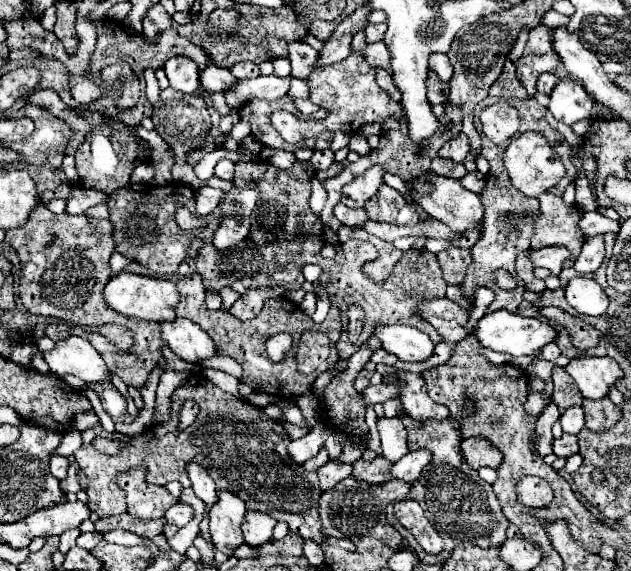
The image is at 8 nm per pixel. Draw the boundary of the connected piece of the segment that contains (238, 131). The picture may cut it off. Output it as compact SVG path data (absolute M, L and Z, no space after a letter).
M240 121L240 123L236 123L232 129L230 129L230 133L226 133L224 135L224 141L218 145L218 147L224 147L224 143L228 141L228 139L234 139L234 141L238 141L238 143L242 143L242 139L244 137L248 137L250 135L250 129L248 129L248 123L244 123L244 121Z

